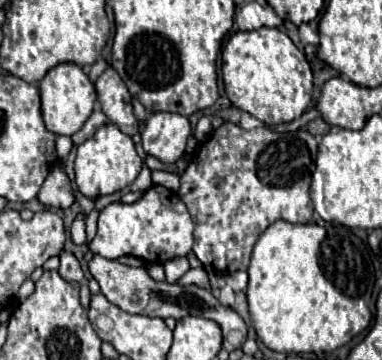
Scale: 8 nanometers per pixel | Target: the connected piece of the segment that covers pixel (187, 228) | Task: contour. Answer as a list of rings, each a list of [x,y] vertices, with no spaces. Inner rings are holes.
[[[161,185],[149,187],[135,203],[109,203],[97,221],[97,235],[89,249],[107,259],[133,255],[145,263],[165,263],[175,257],[185,257],[193,245],[193,221],[177,193]]]

